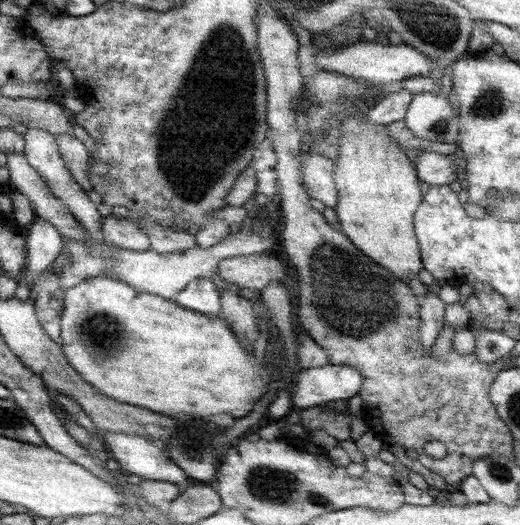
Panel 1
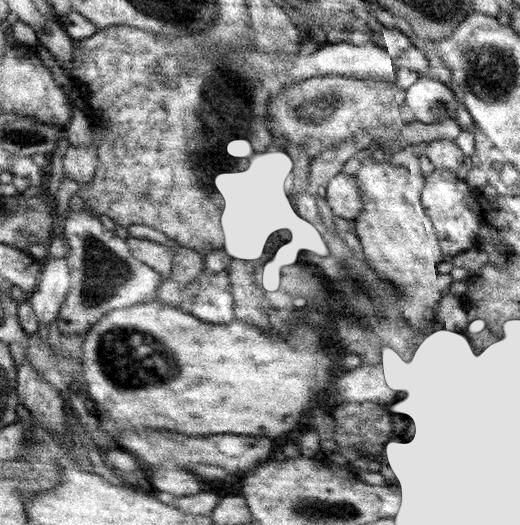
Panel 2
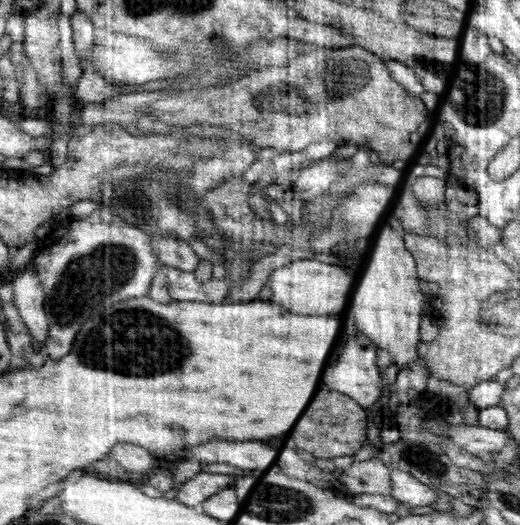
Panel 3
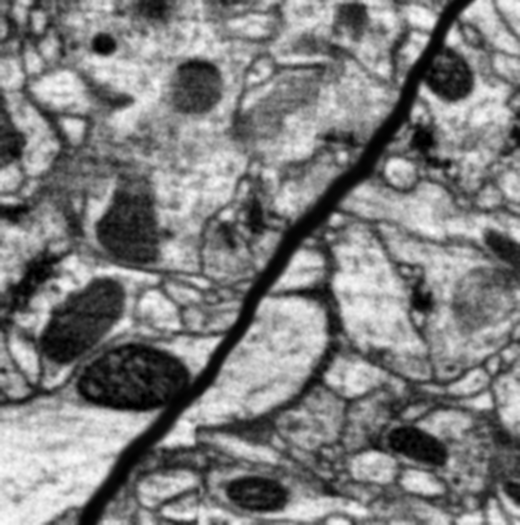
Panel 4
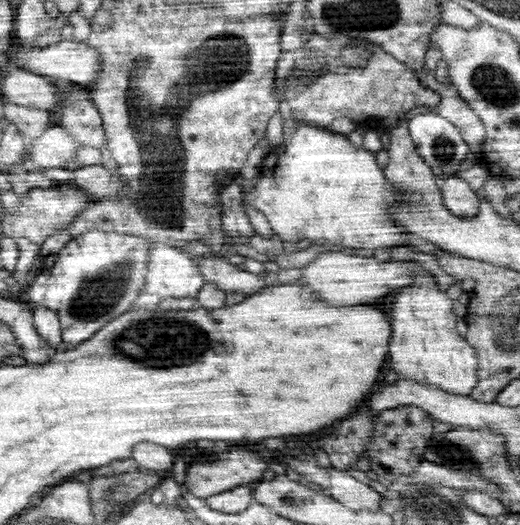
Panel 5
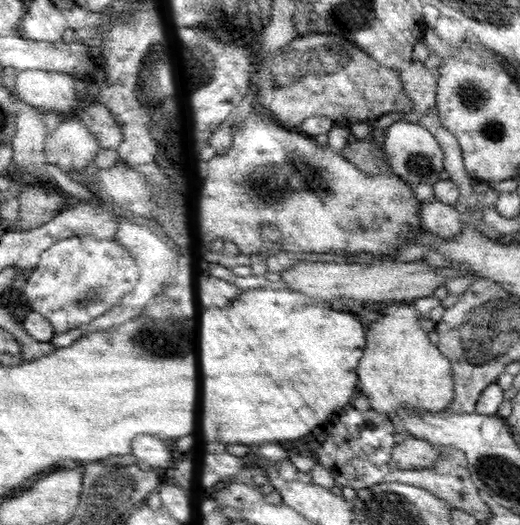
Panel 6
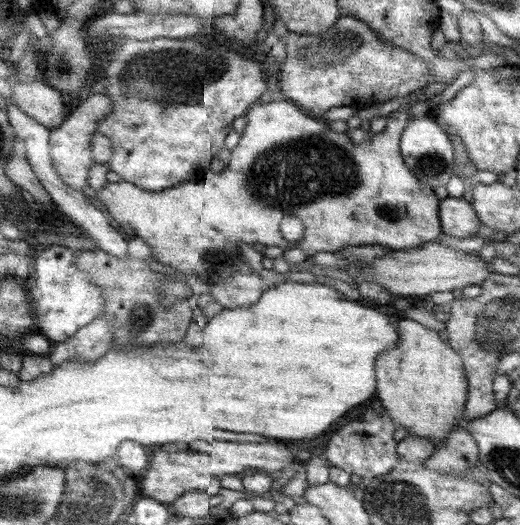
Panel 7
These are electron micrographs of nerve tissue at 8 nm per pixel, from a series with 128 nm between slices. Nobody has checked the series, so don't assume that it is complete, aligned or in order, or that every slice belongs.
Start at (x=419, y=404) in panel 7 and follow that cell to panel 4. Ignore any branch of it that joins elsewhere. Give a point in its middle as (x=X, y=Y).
(x=373, y=298)

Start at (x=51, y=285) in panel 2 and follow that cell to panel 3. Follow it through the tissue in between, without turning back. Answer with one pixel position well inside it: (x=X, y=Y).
(x=28, y=292)

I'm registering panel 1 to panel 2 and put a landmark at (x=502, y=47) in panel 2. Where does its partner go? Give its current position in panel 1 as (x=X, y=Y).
(x=500, y=73)

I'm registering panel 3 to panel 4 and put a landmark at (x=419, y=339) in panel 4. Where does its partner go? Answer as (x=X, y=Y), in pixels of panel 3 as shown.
(x=430, y=353)

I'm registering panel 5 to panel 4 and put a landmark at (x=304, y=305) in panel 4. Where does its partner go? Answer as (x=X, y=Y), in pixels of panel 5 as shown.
(x=353, y=318)

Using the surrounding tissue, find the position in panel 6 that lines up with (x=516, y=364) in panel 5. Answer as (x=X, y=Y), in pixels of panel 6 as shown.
(x=486, y=374)

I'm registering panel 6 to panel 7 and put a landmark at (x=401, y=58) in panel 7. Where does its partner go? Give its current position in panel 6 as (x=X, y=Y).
(x=390, y=67)

